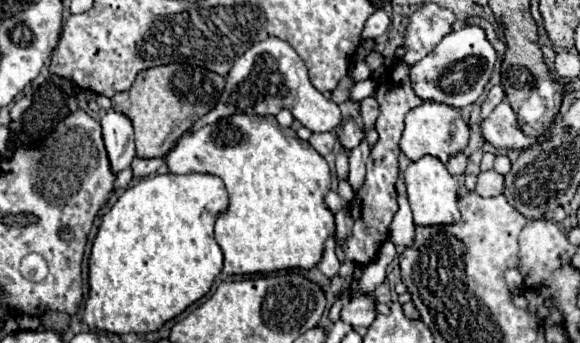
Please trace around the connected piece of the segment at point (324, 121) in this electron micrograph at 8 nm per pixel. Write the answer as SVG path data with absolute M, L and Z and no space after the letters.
M268 38L256 42L234 62L230 74L226 76L226 88L222 92L220 102L212 112L202 116L188 132L194 132L206 124L214 124L216 120L232 114L276 116L282 108L288 108L294 114L294 118L312 132L334 132L342 124L338 104L326 98L310 84L306 64L300 60L300 56L296 56L294 48L280 38Z

